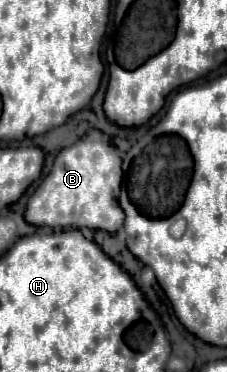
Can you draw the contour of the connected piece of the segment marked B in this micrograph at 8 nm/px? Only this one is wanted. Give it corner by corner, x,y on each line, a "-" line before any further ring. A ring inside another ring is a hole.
90,130
80,142
64,148
52,166
52,172
44,178
44,182
30,196
24,218
28,224
38,228
90,228
102,232
118,232
124,222
124,212
116,204
116,196
120,194
122,168
120,156
110,142
102,140
104,136
98,130
-
122,220
122,222
120,222

